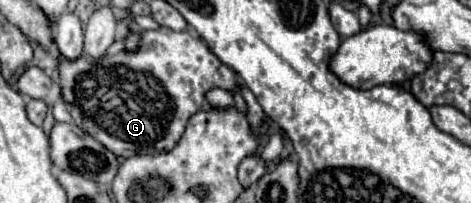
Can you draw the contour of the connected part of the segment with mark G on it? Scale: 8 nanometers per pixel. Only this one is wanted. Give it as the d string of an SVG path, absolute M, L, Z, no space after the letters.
M159 27L157 31L141 31L143 43L137 53L125 51L123 39L117 39L101 59L91 59L87 55L77 61L63 61L59 65L59 87L69 105L69 113L73 121L91 137L97 137L107 149L111 149L117 157L131 157L137 153L153 155L161 151L169 151L175 147L179 137L185 131L185 123L199 109L211 109L205 99L205 91L213 87L221 89L237 89L237 75L221 63L209 47L191 31L173 31L167 27Z

